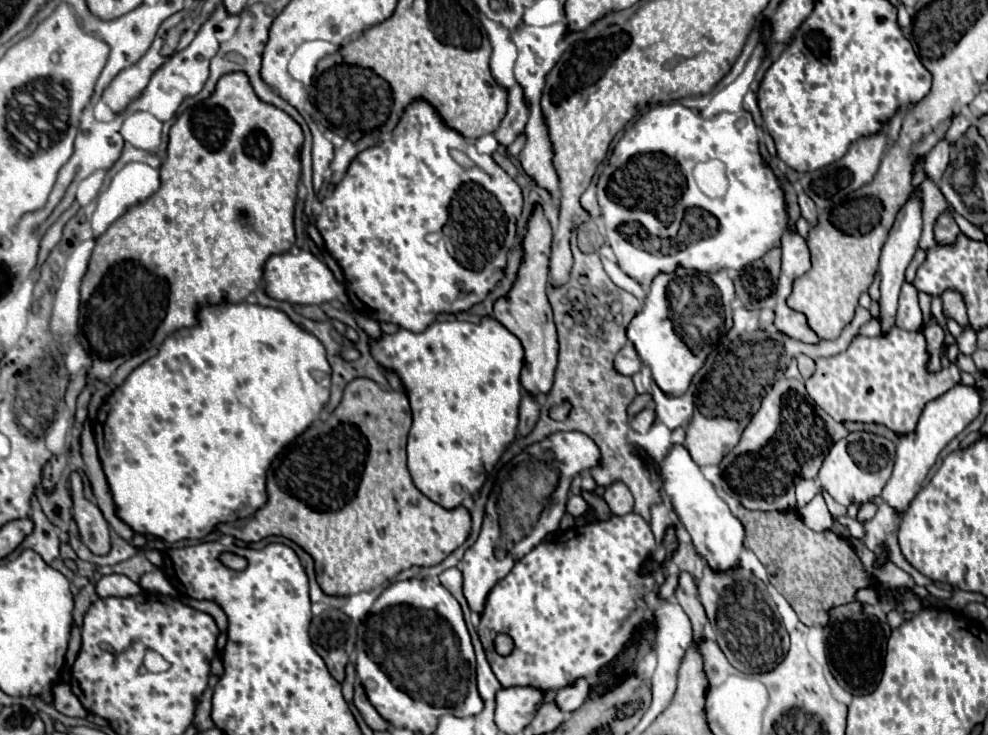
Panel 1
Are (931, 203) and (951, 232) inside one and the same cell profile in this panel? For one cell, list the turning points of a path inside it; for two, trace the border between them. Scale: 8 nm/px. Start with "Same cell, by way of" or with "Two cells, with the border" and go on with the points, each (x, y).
Two cells, with the border (935, 239), (933, 231), (934, 224), (936, 223), (936, 220), (938, 219), (938, 216), (941, 213), (945, 213), (948, 211)

